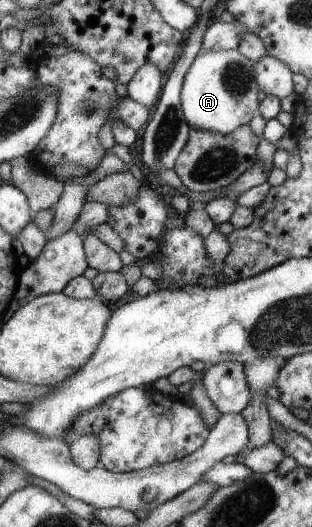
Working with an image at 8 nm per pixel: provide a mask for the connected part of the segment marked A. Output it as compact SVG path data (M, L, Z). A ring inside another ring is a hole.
M201 49L192 60L183 79L180 99L184 117L190 127L214 133L229 134L248 125L260 115L259 89L254 67L239 49Z

